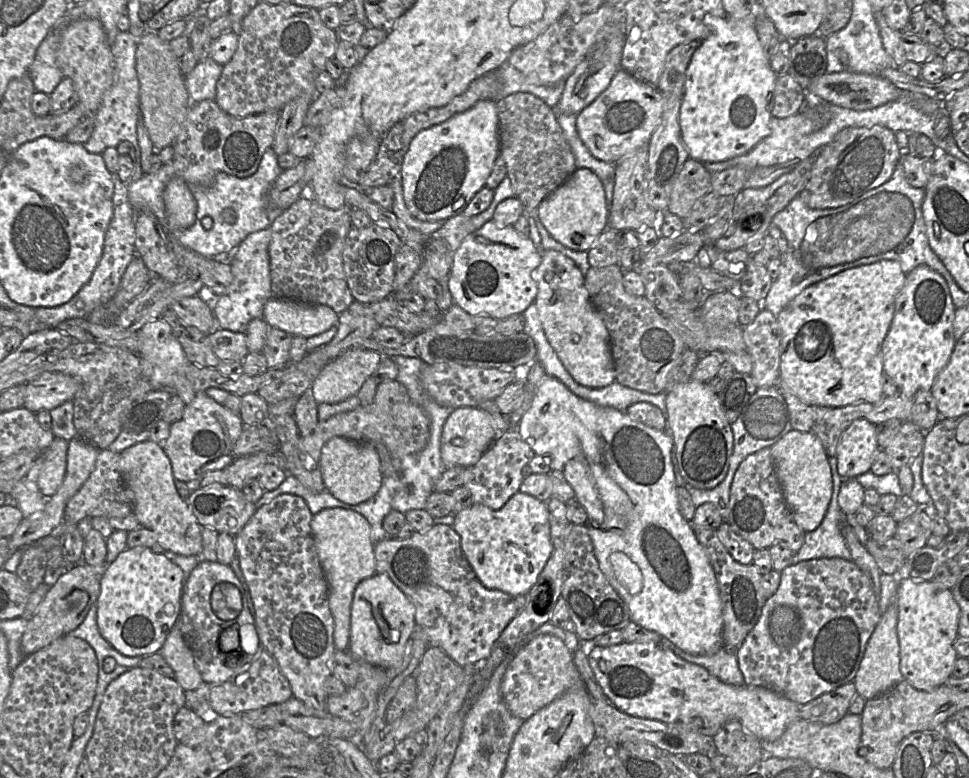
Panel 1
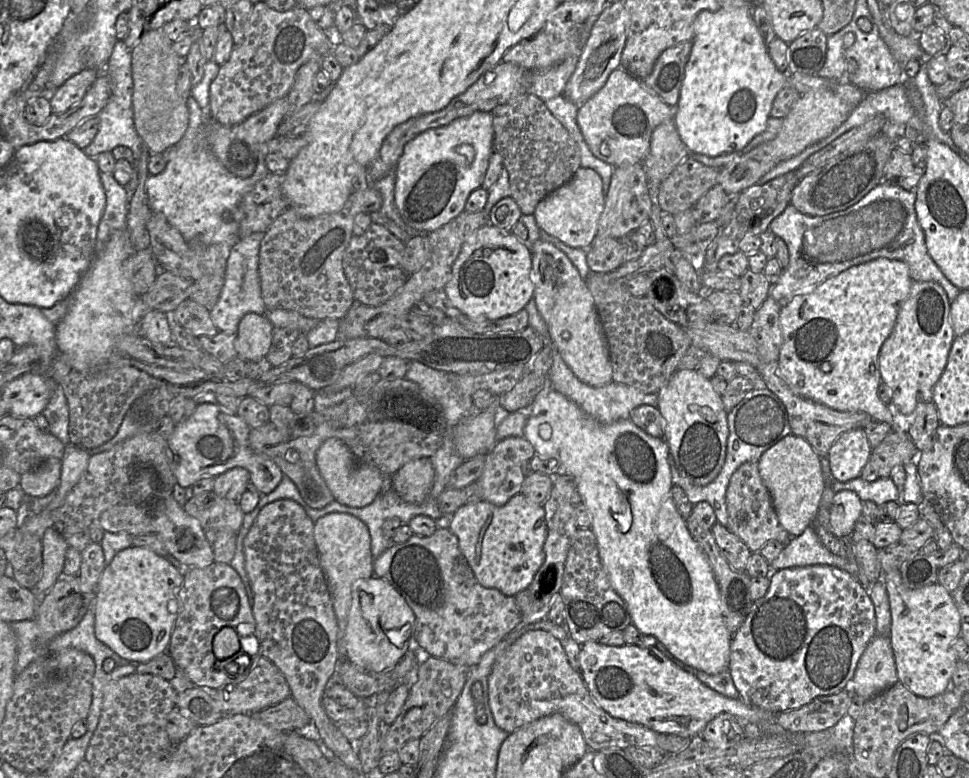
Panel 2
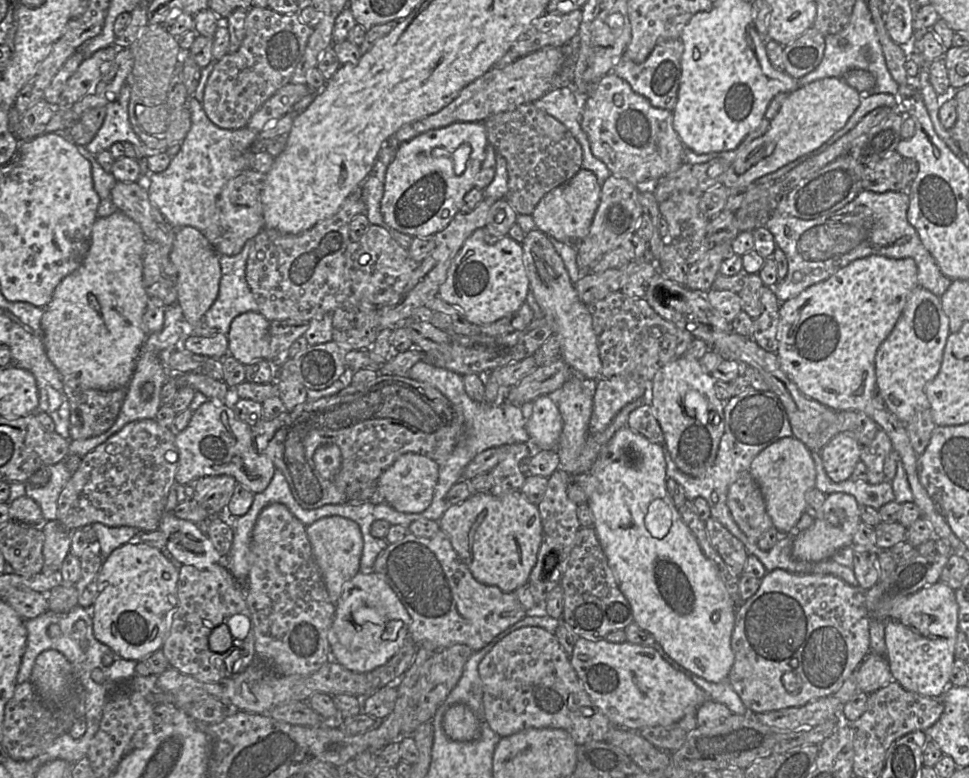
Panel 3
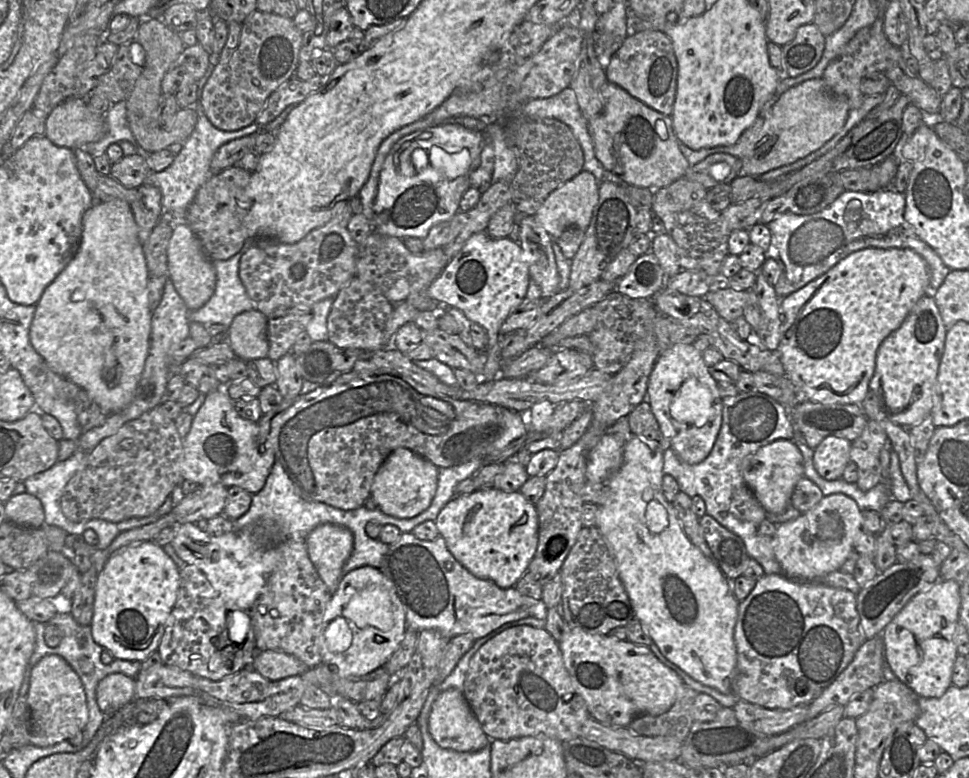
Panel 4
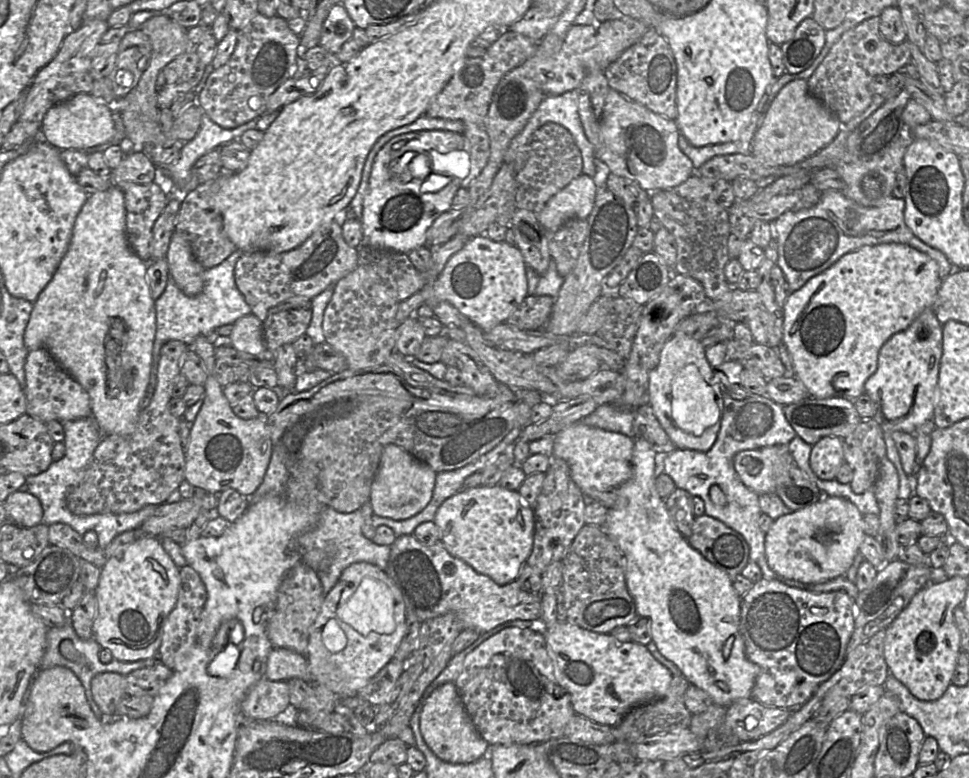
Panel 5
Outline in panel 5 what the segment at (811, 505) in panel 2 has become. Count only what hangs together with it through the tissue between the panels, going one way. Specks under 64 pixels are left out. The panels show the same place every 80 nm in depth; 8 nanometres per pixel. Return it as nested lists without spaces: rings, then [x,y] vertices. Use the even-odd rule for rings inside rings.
[[[773,445],[738,452],[734,468],[743,484],[758,495],[775,493],[778,479],[793,463],[788,445]]]

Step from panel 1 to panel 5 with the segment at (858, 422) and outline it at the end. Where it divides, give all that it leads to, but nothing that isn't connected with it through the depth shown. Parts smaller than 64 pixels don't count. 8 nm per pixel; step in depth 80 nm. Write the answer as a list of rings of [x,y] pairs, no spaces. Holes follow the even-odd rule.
[[[825,436],[812,446],[810,467],[821,480],[835,480],[836,475],[845,462],[843,455],[843,439]]]

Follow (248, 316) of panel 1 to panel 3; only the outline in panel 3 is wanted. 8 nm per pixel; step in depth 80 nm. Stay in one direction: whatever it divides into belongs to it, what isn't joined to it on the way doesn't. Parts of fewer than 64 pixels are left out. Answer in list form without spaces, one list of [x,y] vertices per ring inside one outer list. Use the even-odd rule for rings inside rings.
[[[249,239],[238,254],[219,257],[221,279],[218,296],[203,320],[210,328],[225,336],[235,317],[245,312],[259,311],[245,276],[247,258],[253,245],[254,240]]]

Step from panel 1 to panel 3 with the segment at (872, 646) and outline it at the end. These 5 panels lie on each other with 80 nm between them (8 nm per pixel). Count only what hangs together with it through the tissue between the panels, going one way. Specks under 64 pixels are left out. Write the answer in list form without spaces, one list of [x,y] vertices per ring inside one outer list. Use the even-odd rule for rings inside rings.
[[[869,653],[857,669],[859,691],[868,695],[894,681],[887,659]]]

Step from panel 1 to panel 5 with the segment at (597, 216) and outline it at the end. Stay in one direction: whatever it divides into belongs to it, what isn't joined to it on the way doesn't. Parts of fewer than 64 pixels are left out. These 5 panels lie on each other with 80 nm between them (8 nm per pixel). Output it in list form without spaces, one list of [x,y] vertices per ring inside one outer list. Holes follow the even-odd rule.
[[[581,173],[553,195],[537,216],[541,227],[550,232],[558,230],[570,219],[587,219],[597,194],[593,178]]]

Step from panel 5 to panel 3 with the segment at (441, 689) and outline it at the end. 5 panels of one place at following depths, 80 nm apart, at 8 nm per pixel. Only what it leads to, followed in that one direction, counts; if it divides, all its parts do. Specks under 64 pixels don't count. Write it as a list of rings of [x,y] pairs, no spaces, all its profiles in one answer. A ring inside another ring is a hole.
[[[455,704],[445,711],[442,727],[446,736],[454,741],[468,742],[480,735],[478,718],[464,704]]]

